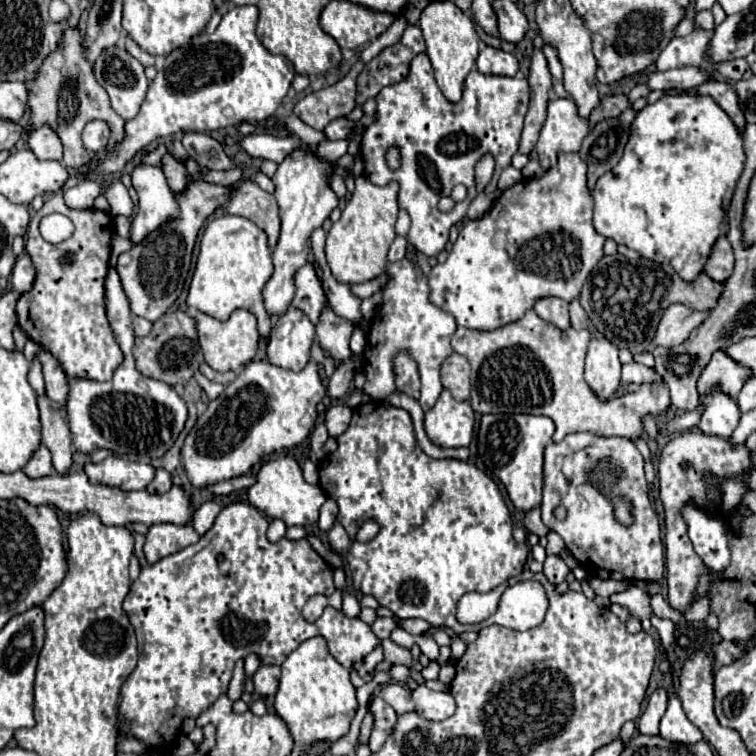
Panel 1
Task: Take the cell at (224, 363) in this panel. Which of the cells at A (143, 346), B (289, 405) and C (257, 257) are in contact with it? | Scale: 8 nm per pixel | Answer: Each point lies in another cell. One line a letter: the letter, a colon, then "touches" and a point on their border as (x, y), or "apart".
A: touches (197, 337)
B: touches (244, 365)
C: touches (230, 315)

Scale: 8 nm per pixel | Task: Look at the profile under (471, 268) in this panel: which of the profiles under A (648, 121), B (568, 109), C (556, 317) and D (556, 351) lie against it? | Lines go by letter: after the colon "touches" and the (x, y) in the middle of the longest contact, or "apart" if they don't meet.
A: touches (593, 217)
B: touches (557, 158)
C: touches (548, 297)
D: touches (495, 328)

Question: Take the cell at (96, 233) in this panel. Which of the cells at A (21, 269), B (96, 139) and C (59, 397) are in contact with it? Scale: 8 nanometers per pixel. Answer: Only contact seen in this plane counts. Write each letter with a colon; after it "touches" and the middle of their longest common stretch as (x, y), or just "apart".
A: touches (34, 272)
B: apart
C: touches (56, 361)

